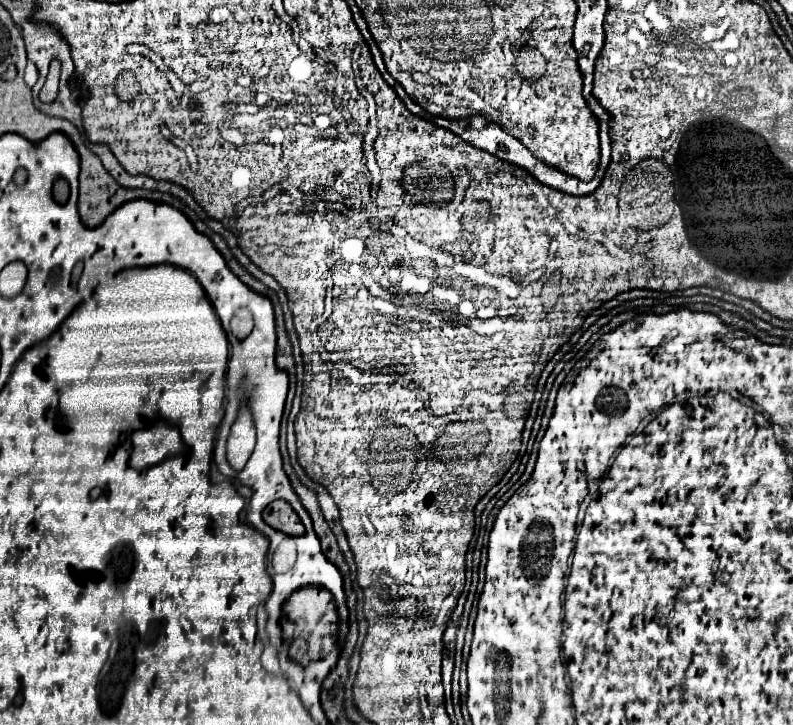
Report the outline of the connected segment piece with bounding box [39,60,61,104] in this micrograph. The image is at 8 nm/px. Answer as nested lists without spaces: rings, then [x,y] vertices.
[[[53,60],[51,68],[49,68],[49,74],[47,74],[47,82],[43,84],[41,94],[39,94],[39,98],[43,102],[51,104],[57,98],[57,92],[59,92],[59,70],[61,70],[61,62]]]

